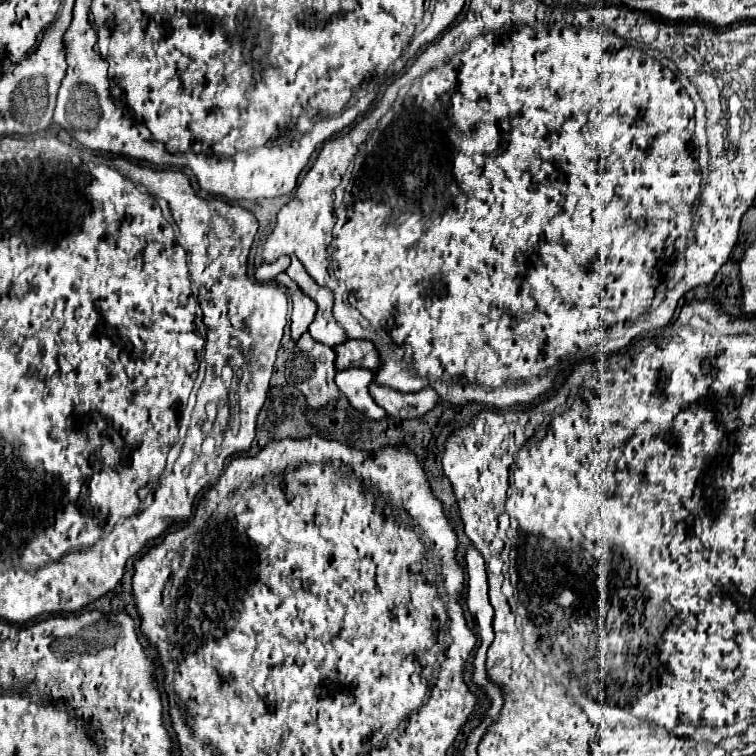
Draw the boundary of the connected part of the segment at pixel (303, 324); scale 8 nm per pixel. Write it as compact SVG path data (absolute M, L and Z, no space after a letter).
M279 274L277 276L277 284L287 288L289 290L289 296L291 296L291 304L293 304L293 310L291 310L291 338L293 340L299 340L303 332L307 332L309 324L313 322L313 316L315 316L315 302L305 296L297 284L287 276L287 274Z

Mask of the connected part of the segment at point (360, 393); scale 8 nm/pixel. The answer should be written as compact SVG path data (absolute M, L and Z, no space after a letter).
M363 368L341 370L335 376L335 384L345 394L345 398L351 402L351 406L355 406L367 418L381 420L381 418L385 418L385 410L379 408L367 392L367 386L371 384L371 380L373 380L373 372L363 370Z

